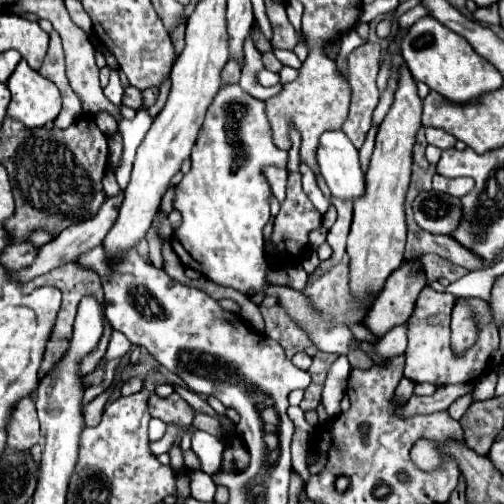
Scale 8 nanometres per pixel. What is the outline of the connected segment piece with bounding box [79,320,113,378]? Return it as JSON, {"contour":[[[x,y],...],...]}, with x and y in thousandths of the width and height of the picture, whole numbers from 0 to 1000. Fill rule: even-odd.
{"contour":[[[208,635],[208,655],[204,655],[204,667],[200,667],[192,690],[161,714],[161,726],[157,726],[157,746],[161,746],[161,750],[169,750],[173,742],[181,742],[185,730],[188,730],[188,722],[208,706],[212,683],[216,683],[216,671],[220,671],[220,659],[224,659],[224,651],[220,651],[220,643]]]}

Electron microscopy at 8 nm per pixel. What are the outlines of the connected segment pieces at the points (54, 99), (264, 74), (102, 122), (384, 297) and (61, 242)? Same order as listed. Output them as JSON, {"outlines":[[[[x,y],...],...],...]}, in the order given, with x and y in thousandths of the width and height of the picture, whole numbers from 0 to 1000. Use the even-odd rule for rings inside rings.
{"outlines":[[[[42,119],[18,151],[14,175],[22,183],[14,230],[42,238],[54,254],[89,250],[121,222],[121,187],[113,171],[58,135],[50,119]]],[[[514,139],[510,143],[510,163],[518,167],[518,171],[546,171],[550,163],[554,163],[554,147],[542,147],[542,143],[534,143],[534,139]]],[[[196,222],[196,226],[188,230],[188,242],[196,246],[200,262],[208,262],[212,270],[220,270],[220,266],[232,262],[232,238],[228,238],[216,222]]],[[[804,516],[768,552],[756,583],[728,619],[728,651],[748,667],[764,667],[776,651],[804,643],[823,611],[831,579],[843,567],[847,552],[835,524],[827,516]]],[[[240,377],[232,389],[224,389],[224,393],[208,393],[204,409],[196,413],[196,421],[192,421],[188,429],[181,429],[177,437],[165,437],[165,440],[157,440],[157,444],[141,444],[137,452],[129,452],[129,456],[113,468],[113,476],[89,484],[89,492],[81,492],[81,500],[73,500],[73,508],[69,508],[69,516],[65,516],[62,528],[42,532],[42,536],[30,536],[30,540],[18,540],[22,556],[26,556],[26,560],[34,556],[38,563],[50,563],[50,560],[65,556],[69,548],[81,548],[81,544],[89,544],[89,540],[101,540],[105,532],[113,532],[113,528],[121,528],[121,524],[149,520],[161,500],[173,500],[177,492],[200,484],[204,472],[212,468],[216,452],[228,444],[232,429],[236,429],[236,409],[240,409],[240,401],[244,401],[244,377]]]]}

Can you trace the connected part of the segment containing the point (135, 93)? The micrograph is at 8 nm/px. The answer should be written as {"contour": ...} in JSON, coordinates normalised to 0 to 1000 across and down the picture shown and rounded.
{"contour":[[[252,171],[252,175],[248,175],[244,202],[248,202],[256,214],[264,214],[268,222],[284,218],[284,187],[280,187],[280,179],[272,179],[272,175],[264,175],[264,171]]]}

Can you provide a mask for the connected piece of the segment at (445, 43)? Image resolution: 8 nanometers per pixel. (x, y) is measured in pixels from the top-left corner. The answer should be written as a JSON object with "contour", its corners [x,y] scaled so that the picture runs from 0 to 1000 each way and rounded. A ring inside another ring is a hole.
{"contour":[[[843,32],[827,40],[808,60],[796,83],[796,107],[800,107],[804,131],[812,135],[815,151],[827,163],[843,163],[855,179],[871,183],[875,190],[899,202],[938,198],[942,190],[950,187],[958,190],[962,183],[974,183],[978,175],[998,167],[994,143],[974,123],[954,115],[923,75],[915,75],[911,67],[879,52],[859,32]]]}

